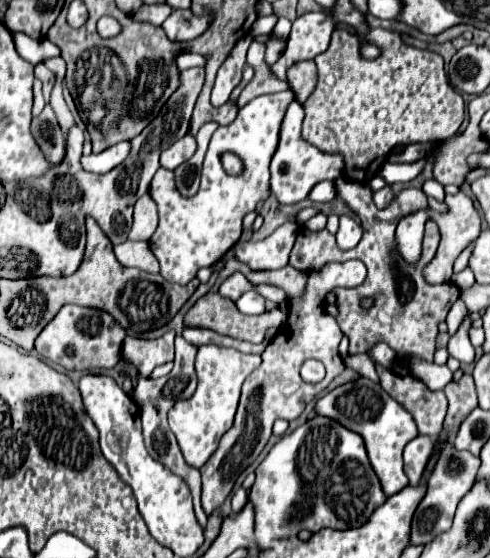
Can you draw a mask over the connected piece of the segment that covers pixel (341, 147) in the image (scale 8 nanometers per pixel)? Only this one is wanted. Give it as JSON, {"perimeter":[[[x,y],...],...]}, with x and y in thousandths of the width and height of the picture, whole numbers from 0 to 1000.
{"perimeter":[[[684,52],[671,88],[643,102],[651,149],[639,170],[618,185],[618,249],[663,274],[700,278],[700,314],[741,332],[749,332],[778,306],[782,292],[810,260],[908,253],[937,235],[949,213],[949,181],[941,167],[920,156],[900,99],[835,84],[818,73],[814,59],[786,52],[761,52],[749,70],[782,88],[778,102],[761,109],[741,106],[733,99],[733,63],[708,52]]]}

